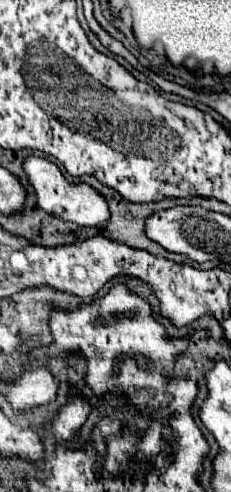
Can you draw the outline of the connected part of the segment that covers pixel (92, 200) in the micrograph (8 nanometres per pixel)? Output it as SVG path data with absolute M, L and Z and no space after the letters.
M28 156L28 158L24 158L22 168L24 168L24 174L26 174L30 186L36 192L36 202L44 212L48 212L56 218L62 218L66 222L74 222L78 226L102 226L108 220L106 200L88 184L70 184L62 176L62 172L58 170L56 164L48 162L46 158L40 158L40 156Z

